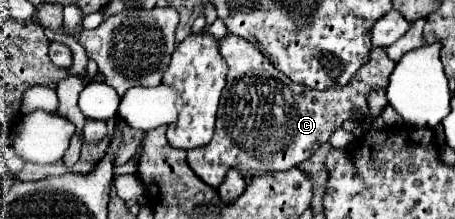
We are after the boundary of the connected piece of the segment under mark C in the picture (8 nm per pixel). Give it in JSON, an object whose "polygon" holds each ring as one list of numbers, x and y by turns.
{"polygon":[[227,34,219,42,219,52,229,70,227,86,223,88,217,110,215,136,205,148,187,152,191,170,211,188,219,188,231,168,237,168,243,178,253,178,269,172,289,170,309,160,313,152,327,142,345,120,349,120,349,112,353,108,361,110,363,114,369,112,367,94,371,88,387,86,395,68,395,62,387,58,385,48,373,48,369,62,355,72,347,86,321,92,289,80,259,52,257,46,241,36]]}

